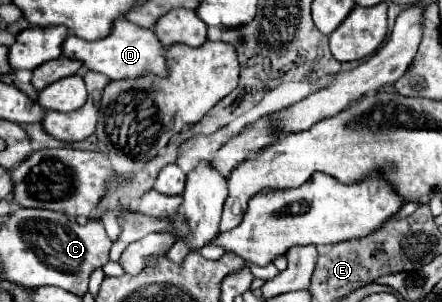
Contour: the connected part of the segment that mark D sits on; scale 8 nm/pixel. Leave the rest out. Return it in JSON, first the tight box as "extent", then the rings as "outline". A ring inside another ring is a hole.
{"extent":[63,19,167,79],"outline":[[[115,19],[107,37],[97,41],[83,41],[79,37],[69,35],[63,43],[63,55],[67,59],[81,61],[89,71],[101,73],[109,79],[127,79],[127,77],[141,77],[143,73],[151,71],[155,75],[167,75],[165,59],[163,59],[163,45],[157,41],[151,29],[137,27],[127,19]]]}

